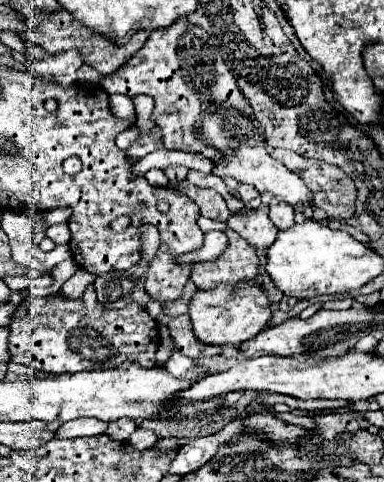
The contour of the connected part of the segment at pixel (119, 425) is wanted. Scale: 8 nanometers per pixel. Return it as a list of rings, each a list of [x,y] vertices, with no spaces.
[[[118,420],[118,422],[108,424],[106,436],[112,438],[112,440],[118,440],[118,442],[126,442],[134,430],[136,430],[136,422],[132,422],[132,420]]]

